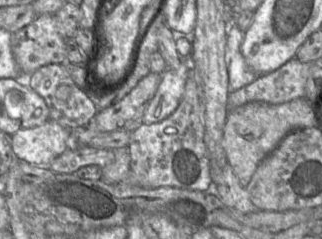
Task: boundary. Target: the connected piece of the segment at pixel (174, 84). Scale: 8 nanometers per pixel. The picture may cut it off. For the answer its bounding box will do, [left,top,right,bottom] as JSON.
[144,60,190,124]

